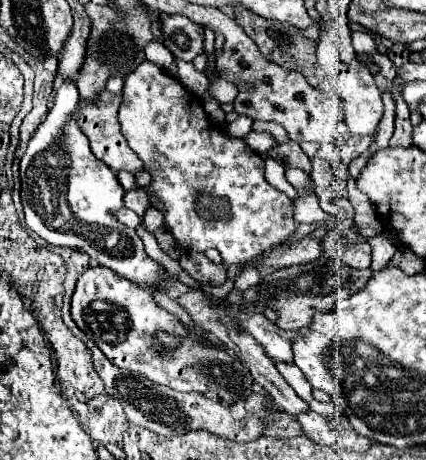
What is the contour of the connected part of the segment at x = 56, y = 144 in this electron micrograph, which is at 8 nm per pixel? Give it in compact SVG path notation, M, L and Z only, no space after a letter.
M64 81L64 85L54 95L52 109L48 111L46 119L34 131L34 135L28 141L28 147L20 159L22 207L24 207L26 227L30 231L34 231L38 237L42 237L48 245L72 247L72 249L84 251L98 265L108 267L118 277L124 277L124 279L136 283L138 287L150 291L152 295L164 293L166 281L174 281L174 283L178 283L178 281L168 273L168 269L162 263L150 259L144 253L144 245L142 245L142 239L138 237L138 233L134 229L128 229L126 225L122 225L116 219L116 213L124 207L124 189L118 183L116 173L110 167L106 167L106 163L96 159L94 153L90 151L88 139L82 133L82 129L78 127L78 121L74 119L78 101L80 99L78 99L76 85L70 81Z

